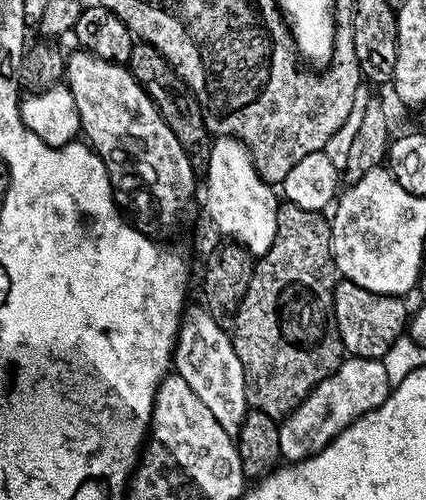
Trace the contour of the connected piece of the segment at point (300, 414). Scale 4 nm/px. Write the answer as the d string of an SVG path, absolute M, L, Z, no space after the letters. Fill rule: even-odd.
M344 358L343 364L325 381L318 383L306 398L287 414L286 419L279 423L282 458L287 463L299 463L302 459L308 459L310 455L316 455L318 451L325 449L327 443L334 441L350 423L357 421L365 413L380 407L389 397L392 386L389 381L389 373L385 373L382 359Z

